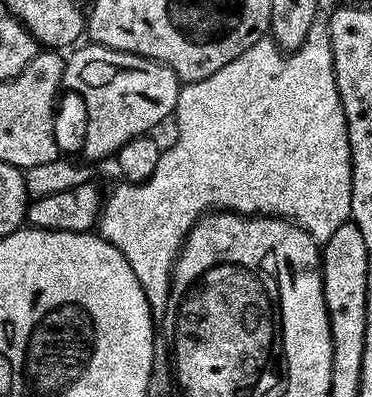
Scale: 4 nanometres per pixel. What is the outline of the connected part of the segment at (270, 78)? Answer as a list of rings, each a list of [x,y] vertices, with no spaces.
[[[317,24],[311,25],[306,32],[306,39],[298,44],[295,50],[285,51],[272,38],[262,38],[255,42],[239,58],[227,62],[221,70],[215,70],[202,80],[188,81],[182,87],[177,99],[177,141],[170,148],[166,147],[161,153],[159,164],[155,166],[149,179],[140,182],[121,182],[121,185],[113,193],[104,197],[99,217],[100,235],[109,239],[112,244],[127,258],[131,270],[135,270],[135,278],[143,286],[143,294],[149,303],[149,309],[154,317],[161,318],[165,315],[167,298],[169,297],[169,281],[173,275],[173,265],[177,263],[177,253],[185,244],[190,230],[196,226],[202,216],[212,213],[214,210],[223,212],[235,212],[242,216],[275,216],[278,220],[292,220],[305,232],[311,234],[311,238],[318,242],[324,242],[339,230],[339,226],[350,223],[353,211],[351,210],[351,198],[349,197],[349,185],[351,183],[351,161],[349,159],[349,135],[347,126],[343,123],[341,115],[341,99],[339,90],[333,82],[333,51],[331,50],[331,38],[324,27]]]

